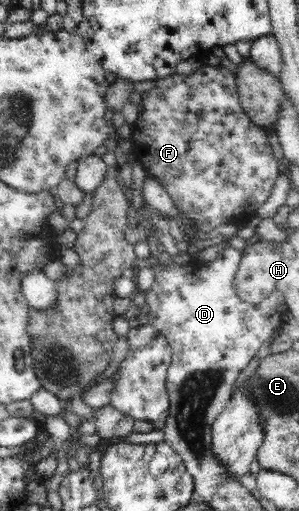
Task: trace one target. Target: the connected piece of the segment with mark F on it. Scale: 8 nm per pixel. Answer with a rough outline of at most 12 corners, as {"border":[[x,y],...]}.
{"border":[[232,70],[156,80],[132,126],[198,224],[238,224],[280,174]]}

